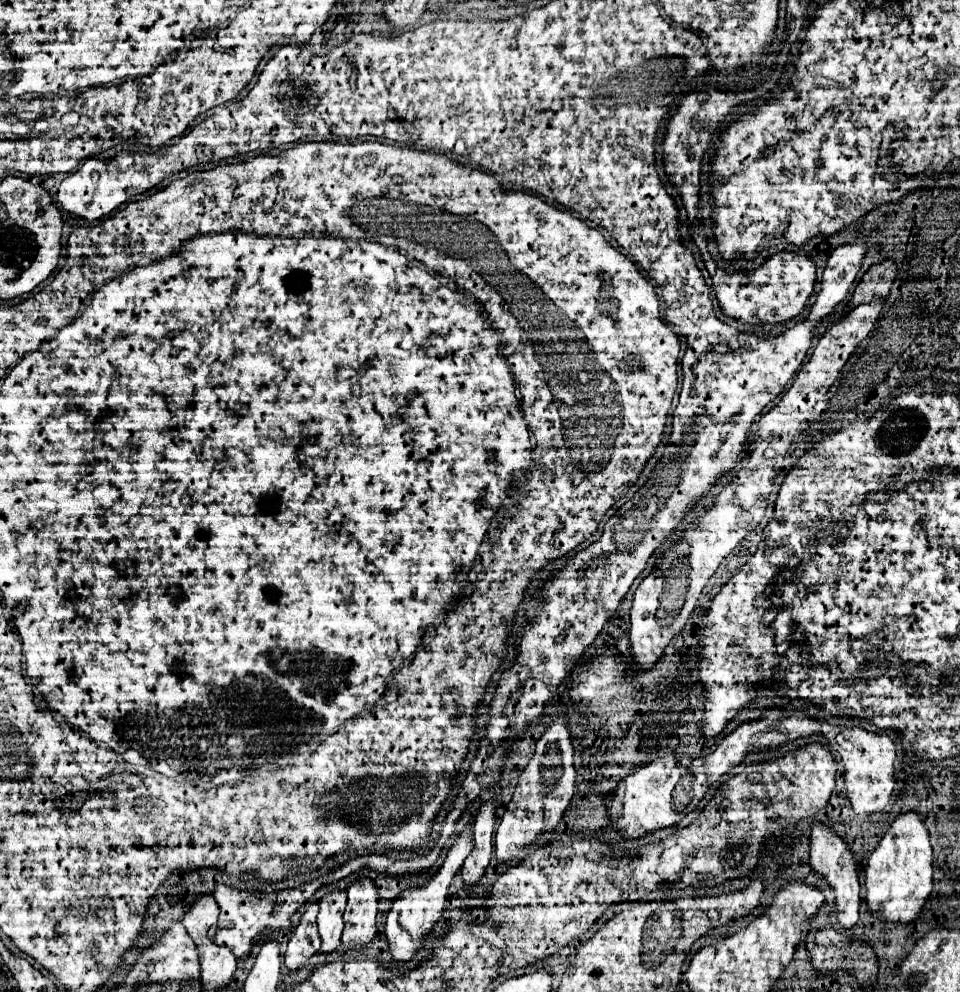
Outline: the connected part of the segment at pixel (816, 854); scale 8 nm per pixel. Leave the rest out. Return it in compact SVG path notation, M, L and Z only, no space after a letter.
M813 824L813 834L811 834L811 858L809 864L815 874L825 878L825 882L835 890L835 912L839 924L849 930L859 922L859 904L861 904L861 886L859 886L859 876L857 876L857 862L853 852L849 850L847 842L837 838L833 830L827 828L827 824Z

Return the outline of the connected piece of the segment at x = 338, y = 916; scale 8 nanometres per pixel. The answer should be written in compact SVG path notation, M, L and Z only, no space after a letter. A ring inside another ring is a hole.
M331 892L319 902L319 936L321 936L321 952L319 954L331 954L339 950L341 932L343 932L343 908L347 904L347 892Z

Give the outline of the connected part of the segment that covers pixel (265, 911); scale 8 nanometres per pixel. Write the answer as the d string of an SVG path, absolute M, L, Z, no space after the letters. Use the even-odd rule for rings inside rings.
M315 880L311 884L303 884L295 890L281 890L281 892L237 892L229 886L215 884L215 900L221 908L217 924L209 930L211 940L217 946L231 948L233 956L237 960L245 960L251 956L251 946L257 942L257 936L269 932L281 932L291 928L291 916L311 900L313 892L319 890L323 884L321 880Z

